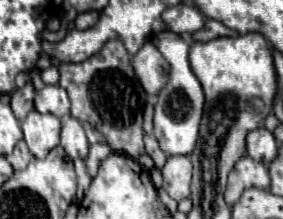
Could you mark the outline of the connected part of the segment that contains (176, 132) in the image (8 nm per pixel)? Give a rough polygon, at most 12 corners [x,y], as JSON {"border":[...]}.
{"border":[[182,36],[152,44],[170,64],[154,108],[154,136],[168,156],[196,146],[202,86]]}

